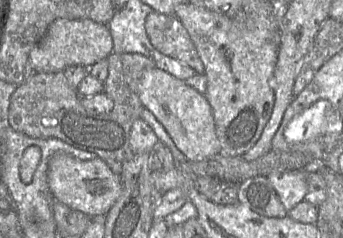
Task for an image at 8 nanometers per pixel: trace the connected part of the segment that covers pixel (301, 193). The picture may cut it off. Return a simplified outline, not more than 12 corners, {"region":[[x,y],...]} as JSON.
{"region":[[321,161],[267,175],[289,212],[305,200],[306,174],[326,169]]}

